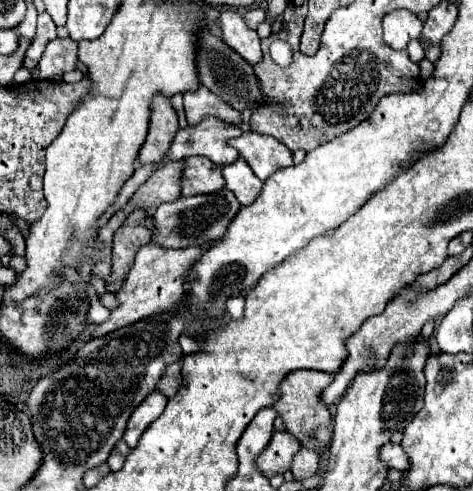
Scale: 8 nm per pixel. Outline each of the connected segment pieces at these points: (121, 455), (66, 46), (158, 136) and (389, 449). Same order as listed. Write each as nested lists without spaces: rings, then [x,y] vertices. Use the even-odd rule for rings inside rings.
[[[119,440],[117,446],[113,448],[109,460],[107,460],[107,464],[111,466],[111,470],[121,470],[121,468],[123,468],[123,462],[125,462],[125,456],[127,456],[129,452],[131,452],[131,448],[127,446],[127,442],[125,442],[125,440]]]
[[[55,38],[47,44],[43,56],[39,58],[37,70],[41,80],[51,80],[53,76],[63,76],[77,66],[77,42],[71,38]]]
[[[155,94],[151,100],[149,132],[147,132],[147,140],[143,142],[143,148],[139,150],[139,162],[149,164],[149,162],[161,160],[165,156],[177,128],[179,128],[177,112],[171,104],[171,98]]]
[[[391,442],[383,444],[383,448],[379,450],[379,460],[381,460],[381,464],[387,464],[387,468],[397,468],[401,472],[405,472],[407,464],[409,464],[403,448],[397,444],[391,444]]]

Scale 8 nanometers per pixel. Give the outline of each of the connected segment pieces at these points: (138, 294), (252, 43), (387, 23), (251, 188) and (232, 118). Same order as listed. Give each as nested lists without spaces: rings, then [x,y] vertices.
[[[147,244],[143,248],[139,248],[139,252],[135,254],[135,262],[131,266],[131,270],[127,272],[127,278],[121,286],[121,290],[115,292],[117,298],[117,306],[111,308],[111,318],[107,318],[101,324],[93,324],[91,326],[91,338],[95,336],[105,336],[107,332],[113,332],[121,326],[129,326],[141,318],[153,316],[157,312],[163,310],[173,310],[175,306],[179,306],[179,300],[183,300],[189,284],[183,280],[187,270],[199,260],[199,256],[203,254],[205,246],[191,246],[191,248],[181,248],[181,250],[165,250],[161,246],[155,244]]]
[[[221,10],[219,12],[219,28],[223,32],[223,40],[249,64],[257,64],[261,60],[261,44],[255,30],[251,30],[237,10]]]
[[[393,10],[383,16],[383,34],[385,42],[393,50],[405,50],[407,42],[411,38],[419,38],[423,30],[421,20],[417,14],[407,12],[407,10]]]
[[[237,158],[235,162],[223,166],[221,172],[225,178],[225,188],[231,190],[243,206],[251,204],[257,198],[263,182],[253,174],[253,170],[243,158]]]
[[[199,86],[195,92],[185,94],[185,114],[189,124],[197,124],[207,116],[215,116],[229,124],[241,122],[241,114],[205,86]]]

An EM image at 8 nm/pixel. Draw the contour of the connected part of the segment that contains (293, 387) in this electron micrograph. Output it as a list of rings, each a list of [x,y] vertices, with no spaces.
[[[317,370],[289,372],[279,384],[279,400],[273,406],[277,410],[277,414],[283,418],[287,432],[293,434],[295,438],[299,438],[299,442],[305,448],[317,448],[319,454],[329,448],[329,442],[333,436],[333,432],[329,428],[331,426],[329,408],[319,402],[319,394],[327,384],[331,384],[331,374],[325,374],[325,372],[317,372]]]

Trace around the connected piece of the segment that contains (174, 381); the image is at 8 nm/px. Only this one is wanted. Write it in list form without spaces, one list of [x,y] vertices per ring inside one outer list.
[[[175,362],[175,364],[167,366],[163,380],[159,380],[159,384],[157,384],[157,390],[171,398],[171,396],[177,394],[179,388],[181,388],[181,364]]]

